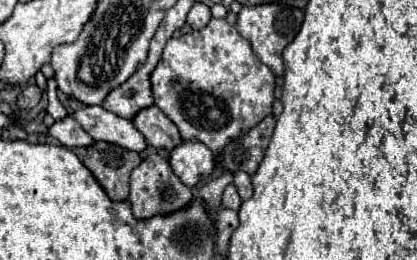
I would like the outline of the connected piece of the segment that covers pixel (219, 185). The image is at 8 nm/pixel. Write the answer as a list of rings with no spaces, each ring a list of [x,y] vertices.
[[[226,171],[226,173],[220,175],[218,179],[208,181],[208,183],[198,191],[198,195],[208,203],[208,207],[218,209],[218,207],[220,207],[222,191],[224,191],[224,187],[226,187],[228,183],[232,183],[232,179],[234,179],[234,173],[232,173],[232,171]]]

